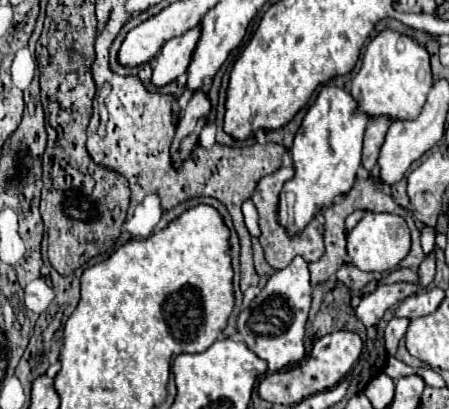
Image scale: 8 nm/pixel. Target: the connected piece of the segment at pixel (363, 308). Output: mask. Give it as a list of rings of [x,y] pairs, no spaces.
[[[396,282],[396,284],[382,284],[372,294],[364,296],[356,308],[356,316],[358,316],[358,320],[362,320],[362,324],[366,328],[367,339],[376,339],[376,326],[390,306],[394,306],[394,304],[398,304],[398,300],[404,300],[406,296],[412,296],[418,292],[420,292],[418,284]]]

